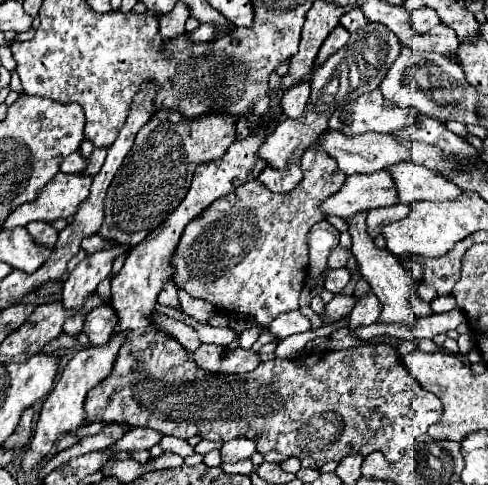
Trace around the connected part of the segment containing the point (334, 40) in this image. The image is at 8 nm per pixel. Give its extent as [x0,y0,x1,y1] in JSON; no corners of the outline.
[314,25,350,67]

